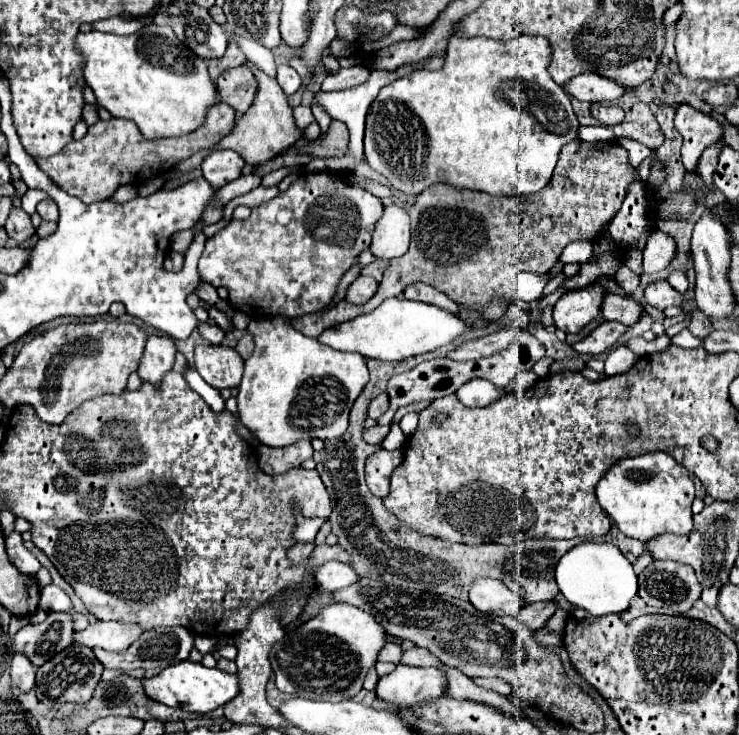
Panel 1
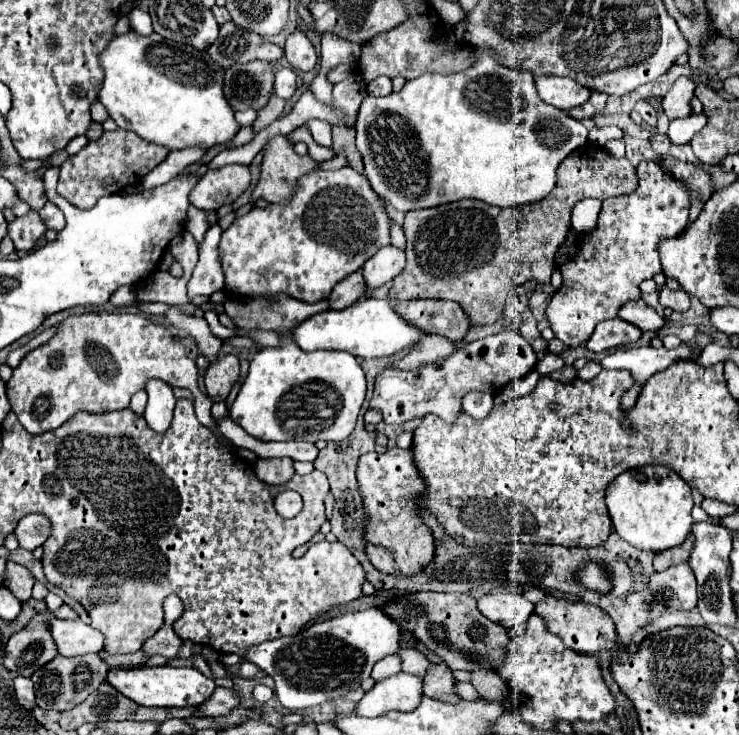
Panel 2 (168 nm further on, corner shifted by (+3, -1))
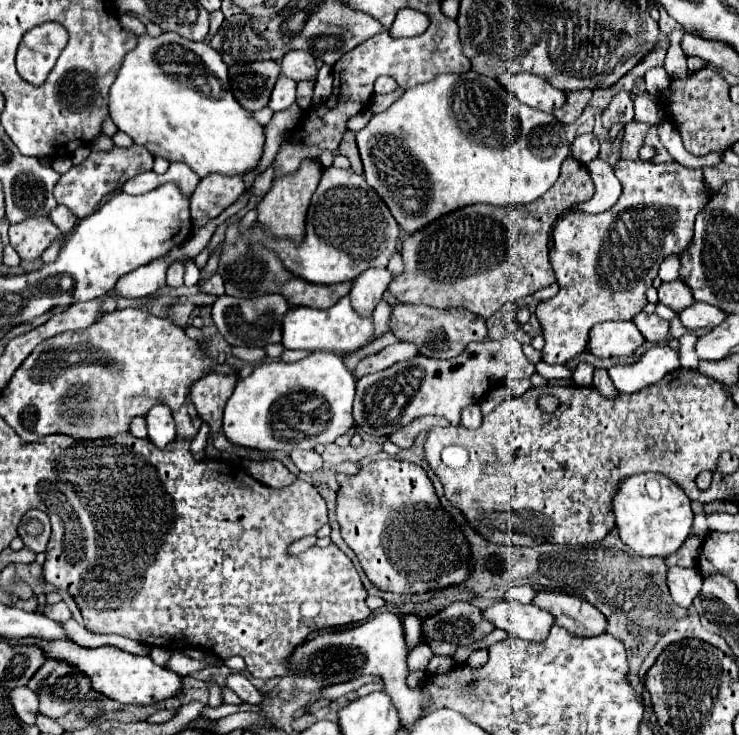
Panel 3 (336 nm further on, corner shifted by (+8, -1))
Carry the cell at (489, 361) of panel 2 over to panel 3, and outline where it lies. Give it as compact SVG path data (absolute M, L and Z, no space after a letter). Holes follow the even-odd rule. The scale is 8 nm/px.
M513 334L501 340L471 342L459 356L451 360L415 356L413 360L395 364L383 372L359 378L353 416L357 426L371 436L387 436L427 414L441 416L449 420L451 426L457 426L461 410L479 402L493 384L503 378L529 378L533 372L535 366L523 354L523 348Z

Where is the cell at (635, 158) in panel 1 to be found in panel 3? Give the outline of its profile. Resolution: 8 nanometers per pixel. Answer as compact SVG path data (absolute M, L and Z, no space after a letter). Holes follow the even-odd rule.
M619 92L617 96L613 96L613 102L603 112L603 118L601 118L603 128L609 130L615 124L627 124L631 120L631 108L633 108L633 102L627 92Z

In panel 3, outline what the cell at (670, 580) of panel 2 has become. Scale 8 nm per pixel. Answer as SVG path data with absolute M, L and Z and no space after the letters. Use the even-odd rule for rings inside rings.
M673 566L673 568L667 570L667 586L669 586L671 598L681 608L689 608L693 598L699 594L701 574L697 572L697 568L679 568L679 566Z

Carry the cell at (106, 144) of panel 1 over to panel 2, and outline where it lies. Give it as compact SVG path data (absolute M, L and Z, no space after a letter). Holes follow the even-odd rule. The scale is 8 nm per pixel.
M128 130L104 132L104 136L100 140L88 142L88 146L82 152L70 156L60 166L58 192L68 202L72 202L72 206L76 206L80 210L88 210L96 204L96 200L100 196L116 194L124 186L134 186L136 182L142 182L142 178L152 168L156 168L166 156L168 156L168 148L150 144Z

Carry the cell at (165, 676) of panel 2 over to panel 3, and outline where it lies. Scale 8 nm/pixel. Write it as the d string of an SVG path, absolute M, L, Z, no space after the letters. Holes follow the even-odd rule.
M19 640L11 644L37 644L43 648L43 652L51 658L61 658L73 666L77 666L83 674L91 678L93 690L105 694L107 698L113 698L121 704L157 704L167 698L177 696L183 690L183 678L167 668L157 666L147 656L133 656L123 650L117 650L113 646L101 646L101 648L83 648L69 640L55 640L55 644L39 644L39 640Z

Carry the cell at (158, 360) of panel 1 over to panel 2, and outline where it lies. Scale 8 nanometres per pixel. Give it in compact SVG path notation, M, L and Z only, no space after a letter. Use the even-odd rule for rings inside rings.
M150 380L146 386L146 392L148 392L148 406L146 406L144 418L154 432L164 434L170 428L172 410L176 406L174 392L168 384L160 380Z

